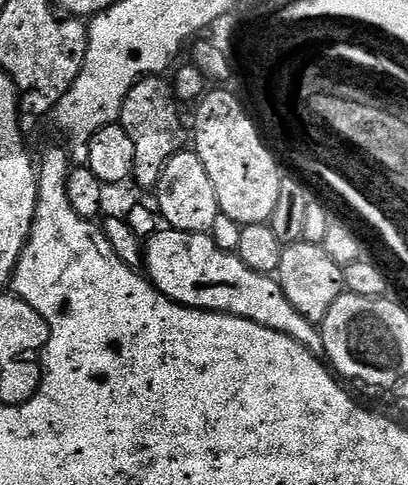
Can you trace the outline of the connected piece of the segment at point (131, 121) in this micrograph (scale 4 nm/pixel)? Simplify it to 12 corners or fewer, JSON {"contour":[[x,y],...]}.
{"contour":[[162,76],[140,79],[120,125],[135,148],[132,178],[157,187],[183,149],[180,103]]}

